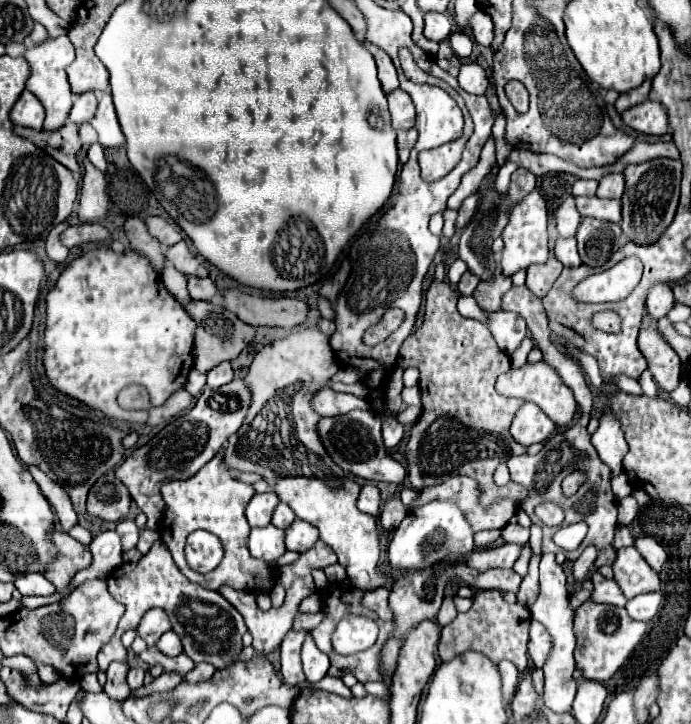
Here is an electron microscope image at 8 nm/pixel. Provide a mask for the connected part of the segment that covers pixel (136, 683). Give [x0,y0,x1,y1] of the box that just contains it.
[128,667,144,689]

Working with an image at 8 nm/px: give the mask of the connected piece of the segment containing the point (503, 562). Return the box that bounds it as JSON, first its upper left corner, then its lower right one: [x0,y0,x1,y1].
[466,543,520,571]

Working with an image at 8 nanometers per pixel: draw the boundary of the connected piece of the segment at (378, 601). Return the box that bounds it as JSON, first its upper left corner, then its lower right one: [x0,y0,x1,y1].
[360,587,390,621]

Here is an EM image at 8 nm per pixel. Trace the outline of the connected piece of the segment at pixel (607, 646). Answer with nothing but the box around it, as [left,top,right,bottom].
[574,601,646,683]

